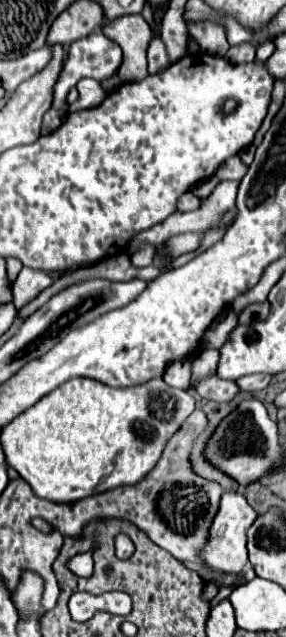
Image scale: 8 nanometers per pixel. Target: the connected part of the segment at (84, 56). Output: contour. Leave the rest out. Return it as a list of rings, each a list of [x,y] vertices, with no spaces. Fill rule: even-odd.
[[[98,33],[98,35],[88,35],[76,43],[70,45],[68,49],[68,55],[66,55],[66,61],[64,61],[64,67],[60,71],[60,77],[54,85],[54,101],[52,101],[52,107],[62,111],[62,99],[66,99],[68,91],[84,77],[92,77],[96,81],[106,81],[110,79],[112,75],[118,73],[120,69],[120,63],[122,63],[122,49],[118,43],[114,43],[112,39],[108,39],[104,33]]]

